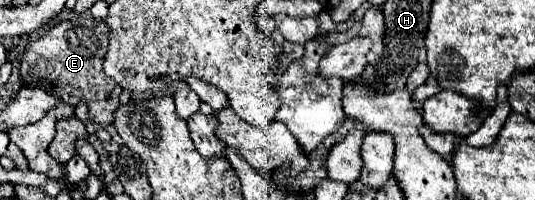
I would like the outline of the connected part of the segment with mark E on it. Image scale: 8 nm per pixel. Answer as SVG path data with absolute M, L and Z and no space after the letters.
M76 17L62 23L56 23L38 39L30 41L26 53L20 59L20 83L24 87L38 87L50 95L60 97L62 103L76 107L80 101L88 105L90 121L100 125L112 123L114 109L118 107L118 97L122 87L116 81L106 77L102 63L108 47L108 31L104 21L92 17Z

